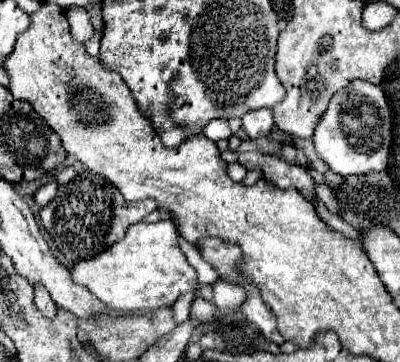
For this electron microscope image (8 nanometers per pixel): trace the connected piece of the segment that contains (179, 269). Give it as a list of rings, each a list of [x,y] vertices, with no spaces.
[[[170,219],[158,223],[140,221],[130,225],[120,243],[114,243],[114,247],[108,247],[88,261],[76,263],[72,281],[86,287],[98,301],[118,313],[172,307],[180,295],[188,293],[188,287],[198,287],[196,271],[184,259],[178,245],[178,233],[174,231],[174,223],[170,223]]]

